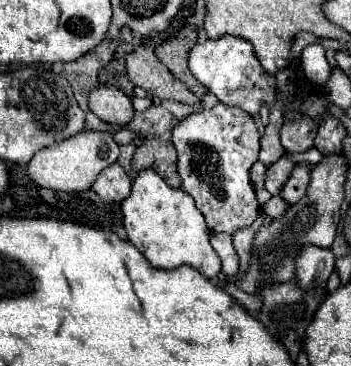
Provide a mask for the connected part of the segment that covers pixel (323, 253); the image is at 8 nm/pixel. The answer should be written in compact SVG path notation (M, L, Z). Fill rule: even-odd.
M305 247L297 257L297 275L295 279L303 287L323 287L335 267L335 257L331 249Z

